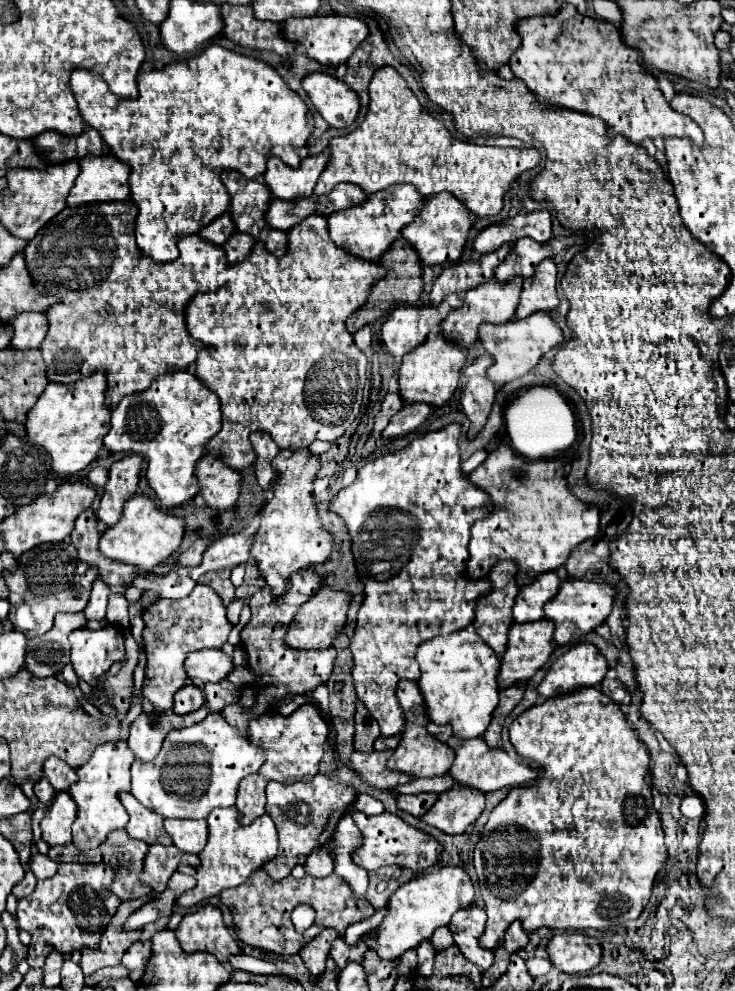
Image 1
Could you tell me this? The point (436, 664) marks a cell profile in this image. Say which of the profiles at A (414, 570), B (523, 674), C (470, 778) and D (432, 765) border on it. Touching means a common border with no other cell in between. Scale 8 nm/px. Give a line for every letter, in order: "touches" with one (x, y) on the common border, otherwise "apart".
A: touches (426, 641)
B: touches (499, 673)
C: touches (473, 737)
D: touches (424, 701)

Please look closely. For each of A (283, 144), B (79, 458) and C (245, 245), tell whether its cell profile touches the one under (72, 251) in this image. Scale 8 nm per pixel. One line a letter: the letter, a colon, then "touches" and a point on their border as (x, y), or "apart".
A: touches (157, 261)
B: touches (88, 376)
C: touches (224, 252)

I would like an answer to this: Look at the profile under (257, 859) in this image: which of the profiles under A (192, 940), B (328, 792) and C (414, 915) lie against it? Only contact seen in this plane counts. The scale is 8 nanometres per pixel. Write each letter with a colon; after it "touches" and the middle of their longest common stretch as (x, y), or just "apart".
A: touches (199, 905)
B: touches (277, 838)
C: apart

